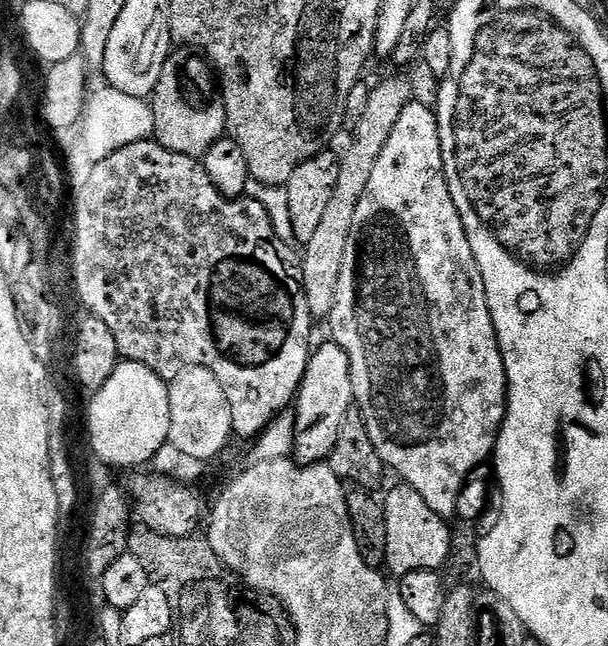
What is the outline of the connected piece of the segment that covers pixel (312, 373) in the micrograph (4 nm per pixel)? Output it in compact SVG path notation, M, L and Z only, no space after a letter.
M334 342L317 343L308 357L306 374L300 383L300 391L294 401L296 413L296 445L292 456L298 464L323 464L338 442L338 430L342 418L353 407L350 358L342 346Z

